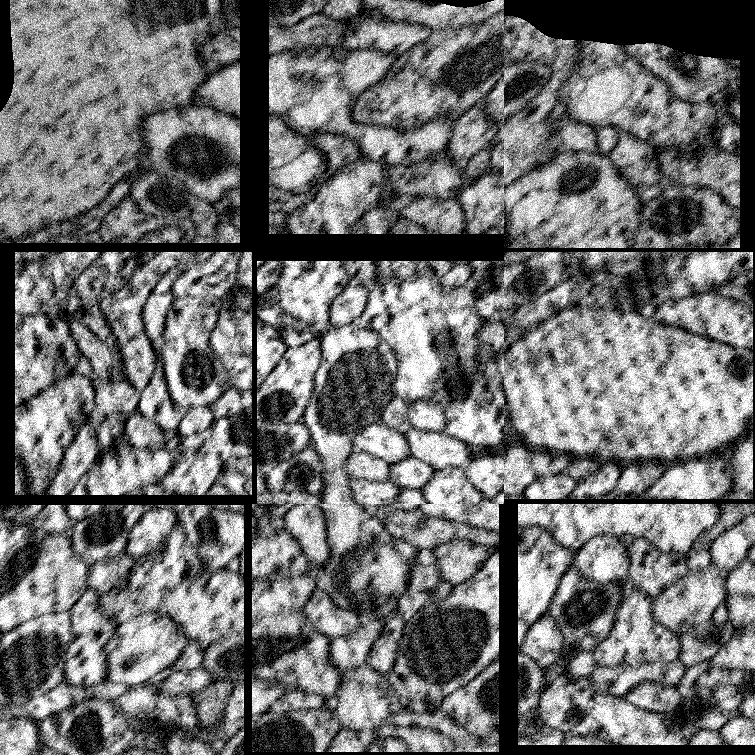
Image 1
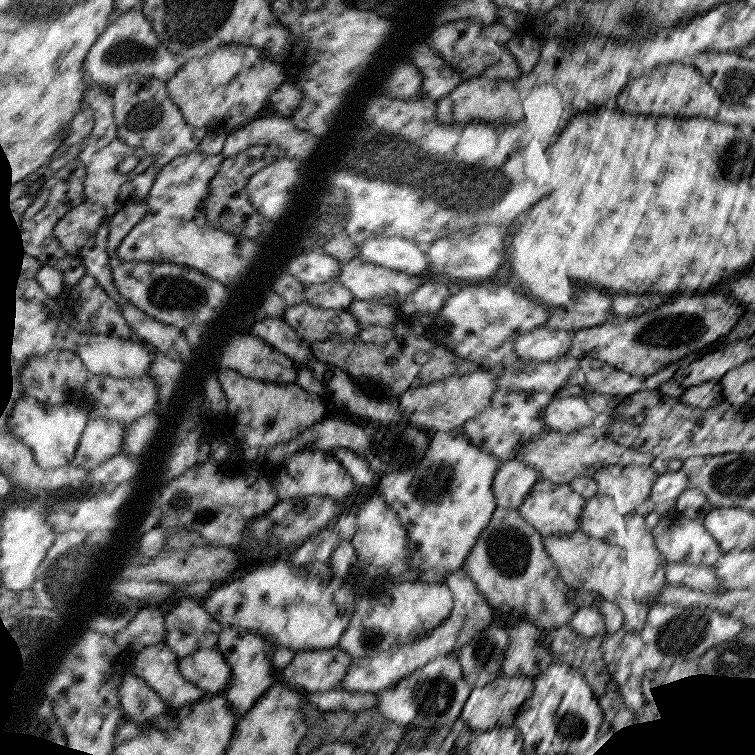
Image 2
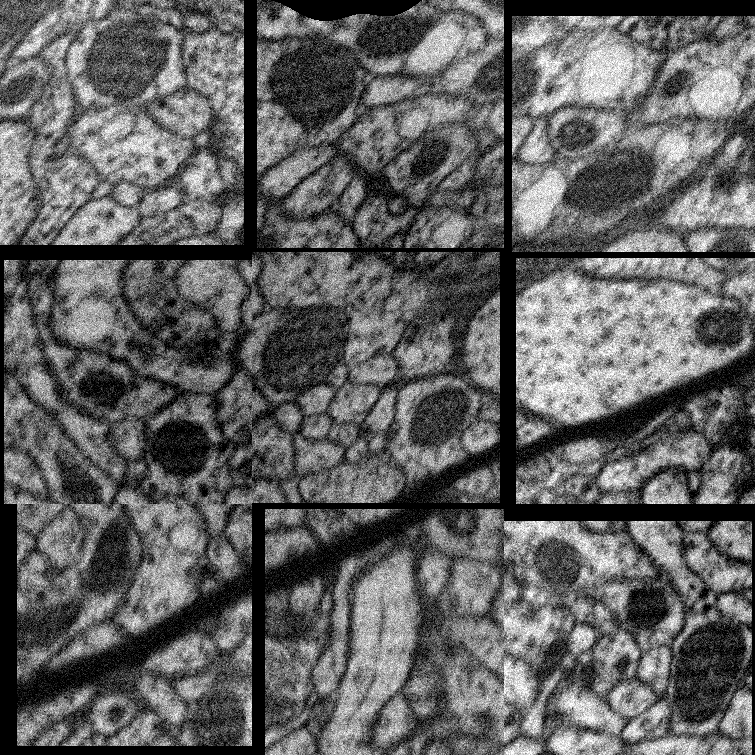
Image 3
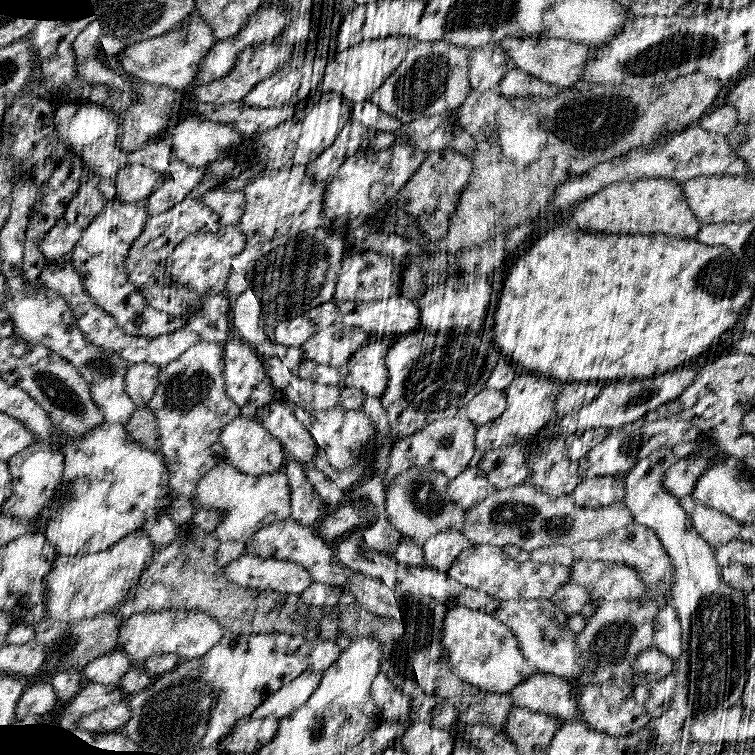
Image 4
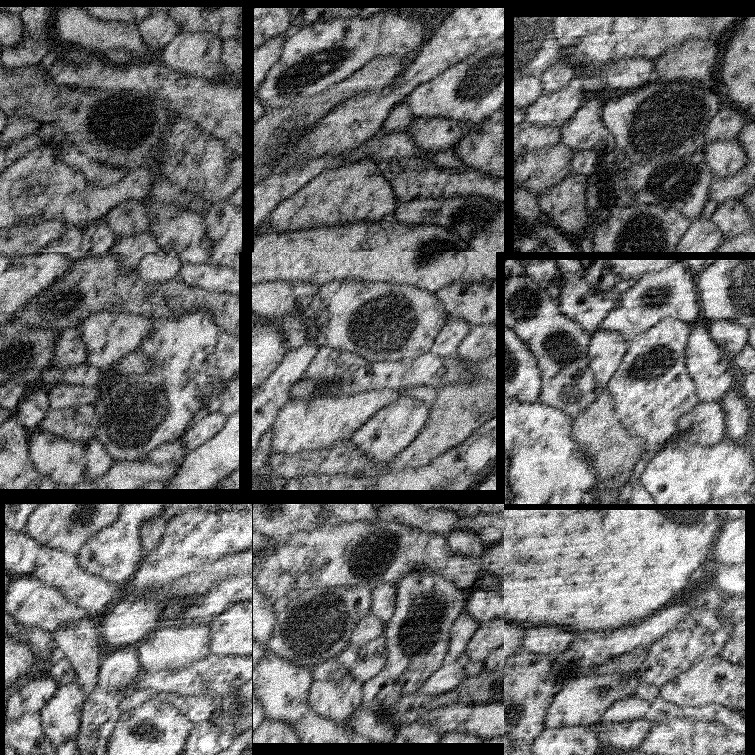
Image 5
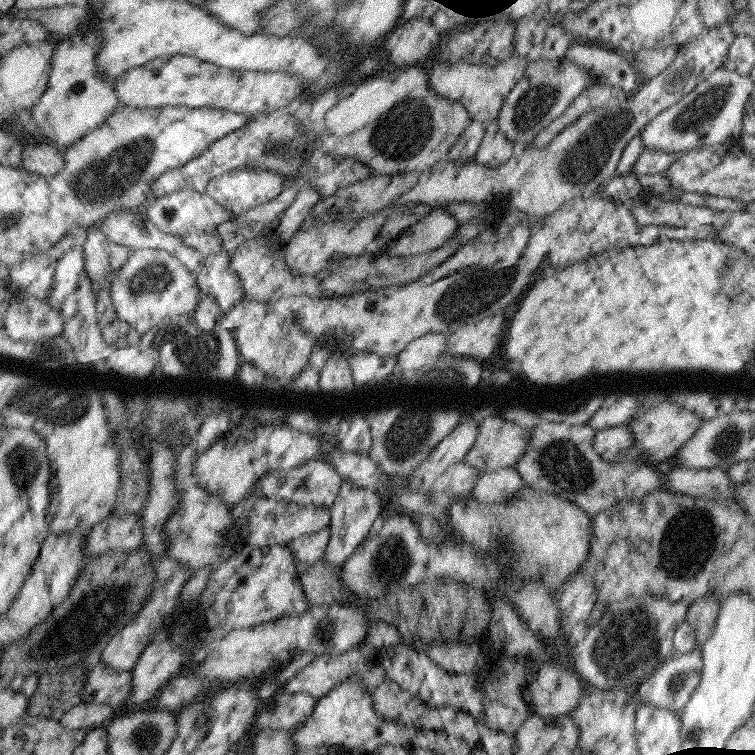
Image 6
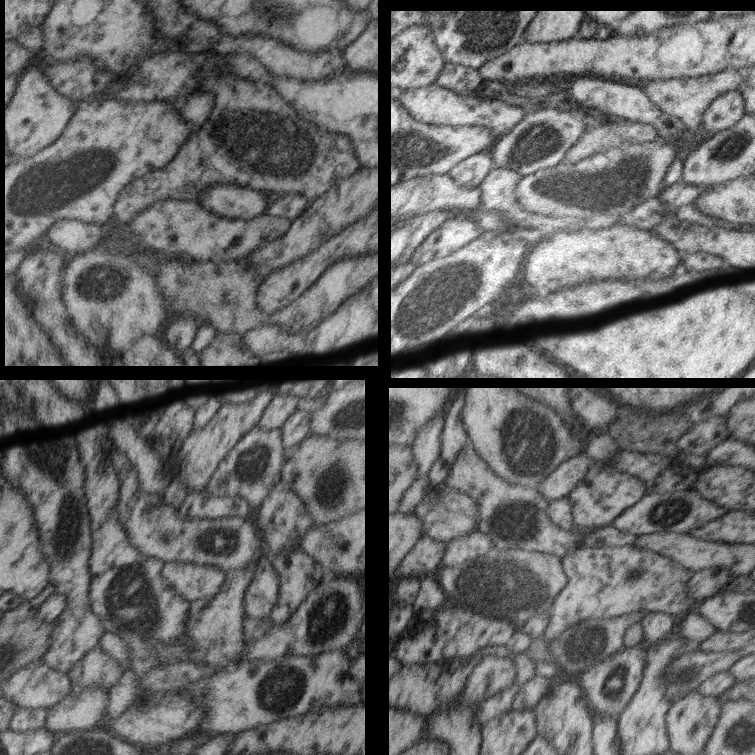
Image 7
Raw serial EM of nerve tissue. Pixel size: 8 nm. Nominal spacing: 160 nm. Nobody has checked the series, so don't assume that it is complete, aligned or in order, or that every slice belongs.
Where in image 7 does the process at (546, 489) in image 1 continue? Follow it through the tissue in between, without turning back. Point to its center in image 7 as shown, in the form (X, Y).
(521, 443)

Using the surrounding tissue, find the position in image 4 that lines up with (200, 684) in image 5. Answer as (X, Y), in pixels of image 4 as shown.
(228, 197)

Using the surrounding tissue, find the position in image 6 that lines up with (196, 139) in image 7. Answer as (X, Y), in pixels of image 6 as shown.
(218, 144)

